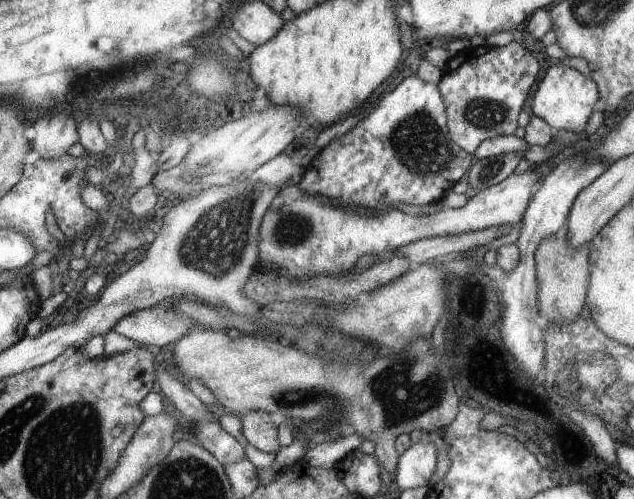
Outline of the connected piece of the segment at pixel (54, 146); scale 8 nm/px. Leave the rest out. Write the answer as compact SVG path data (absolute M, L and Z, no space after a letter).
M61 108L41 117L34 124L36 136L31 140L32 149L44 160L61 159L79 141L76 123L77 118Z

